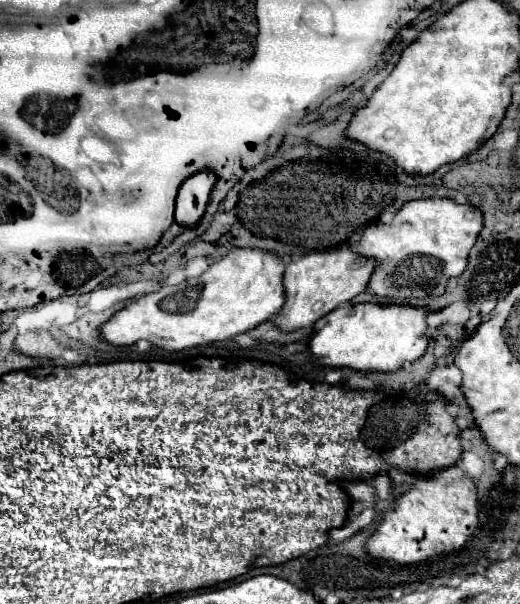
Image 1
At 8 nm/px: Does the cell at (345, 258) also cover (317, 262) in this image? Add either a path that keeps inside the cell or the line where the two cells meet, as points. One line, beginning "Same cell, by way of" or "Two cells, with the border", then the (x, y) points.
Same cell, by way of (326, 274)

